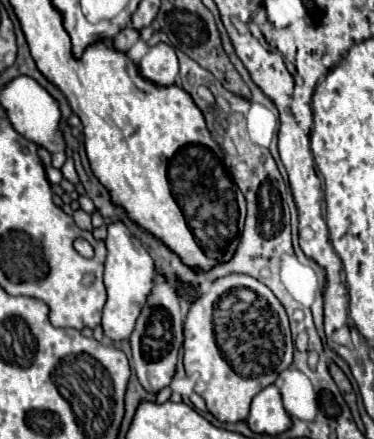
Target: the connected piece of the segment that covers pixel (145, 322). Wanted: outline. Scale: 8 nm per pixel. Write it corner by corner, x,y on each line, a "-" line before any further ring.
158,272
154,274
152,284
154,286
152,286
150,294
146,296
142,312
136,320
136,328
130,334
130,346
132,346
134,370
136,370
140,384
148,392
158,392
170,384
170,380
176,372
178,350
180,350
184,336
182,336
182,310
180,310
176,286

